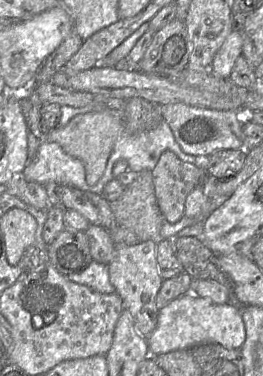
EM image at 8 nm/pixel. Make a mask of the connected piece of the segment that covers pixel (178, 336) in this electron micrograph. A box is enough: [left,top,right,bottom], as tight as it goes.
[147,293,246,356]

